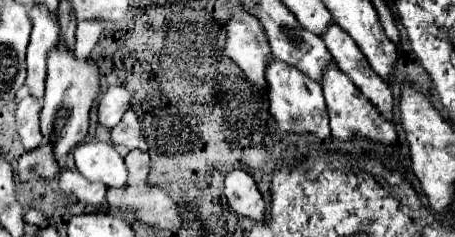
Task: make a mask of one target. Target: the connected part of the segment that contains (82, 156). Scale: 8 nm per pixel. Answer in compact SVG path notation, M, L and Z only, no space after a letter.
M81 143L75 149L77 171L89 181L101 181L107 187L123 187L127 181L127 169L121 155L111 143Z

